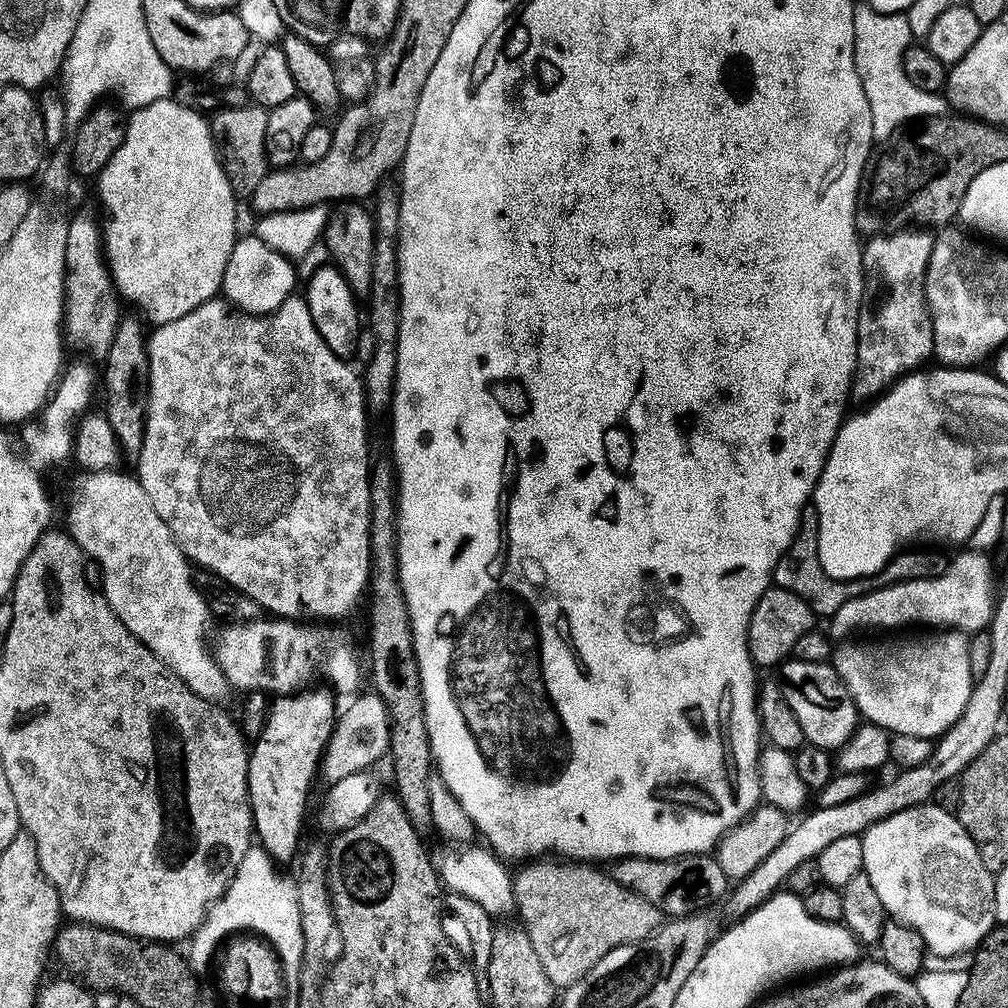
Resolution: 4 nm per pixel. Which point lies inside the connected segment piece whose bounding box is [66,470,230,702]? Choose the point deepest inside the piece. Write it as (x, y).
(147, 578)

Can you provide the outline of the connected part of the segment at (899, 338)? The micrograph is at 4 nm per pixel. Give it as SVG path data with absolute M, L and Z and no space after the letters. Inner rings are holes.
M912 230L916 232L892 232L889 236L880 236L884 234L876 234L871 237L872 240L863 245L864 253L864 299L860 306L860 317L856 323L856 372L852 376L851 399L864 400L860 402L871 402L880 396L883 392L888 391L896 381L908 375L909 372L917 371L921 366L927 365L934 356L934 334L932 333L932 316L928 313L928 303L926 302L926 294L924 293L924 283L926 282L926 270L930 262L930 254L932 253L933 233L928 230Z

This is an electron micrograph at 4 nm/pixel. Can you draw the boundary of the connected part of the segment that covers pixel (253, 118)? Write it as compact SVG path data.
M248 103L246 106L220 108L210 116L212 138L216 142L216 150L224 173L237 197L251 197L254 186L262 182L262 178L270 170L268 155L266 154L266 122L269 109L261 104Z

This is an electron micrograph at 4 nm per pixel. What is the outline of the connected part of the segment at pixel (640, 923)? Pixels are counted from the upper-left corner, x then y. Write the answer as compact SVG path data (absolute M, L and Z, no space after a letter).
M532 858L517 868L512 877L515 911L520 912L519 923L557 989L581 980L610 950L645 940L662 923L658 906L618 886L611 875L603 876L591 863Z

